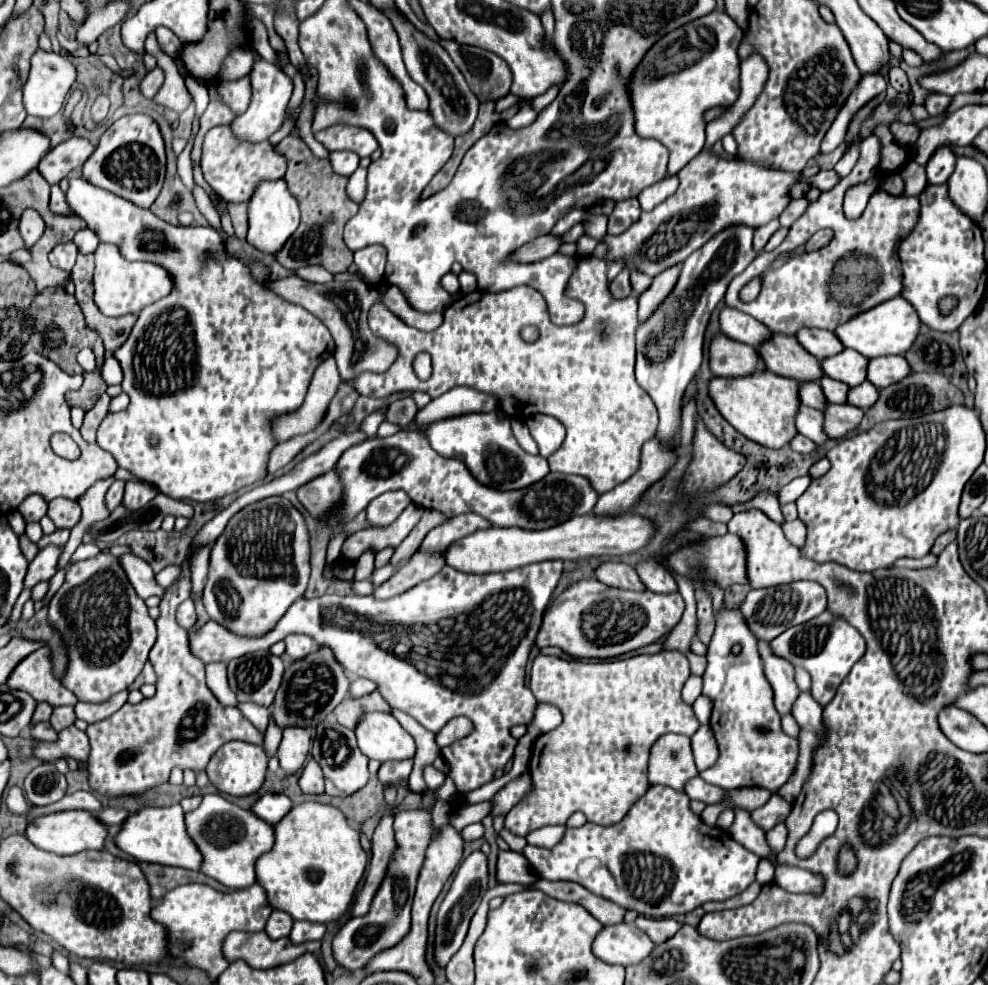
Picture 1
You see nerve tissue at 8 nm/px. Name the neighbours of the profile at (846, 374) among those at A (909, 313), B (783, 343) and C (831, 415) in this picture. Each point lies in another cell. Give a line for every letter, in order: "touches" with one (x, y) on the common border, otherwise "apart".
A: touches (858, 352)
B: touches (821, 368)
C: apart

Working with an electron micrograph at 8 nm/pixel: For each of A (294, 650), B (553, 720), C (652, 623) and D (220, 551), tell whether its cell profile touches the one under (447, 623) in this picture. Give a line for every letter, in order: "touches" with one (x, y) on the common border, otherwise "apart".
A: touches (305, 635)
B: touches (533, 714)
C: touches (541, 623)
D: touches (255, 636)

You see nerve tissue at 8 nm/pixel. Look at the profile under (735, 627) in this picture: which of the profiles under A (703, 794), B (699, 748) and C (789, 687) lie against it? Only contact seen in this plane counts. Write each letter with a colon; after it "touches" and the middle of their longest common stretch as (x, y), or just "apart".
A: touches (710, 783)
B: touches (717, 747)
C: touches (767, 679)

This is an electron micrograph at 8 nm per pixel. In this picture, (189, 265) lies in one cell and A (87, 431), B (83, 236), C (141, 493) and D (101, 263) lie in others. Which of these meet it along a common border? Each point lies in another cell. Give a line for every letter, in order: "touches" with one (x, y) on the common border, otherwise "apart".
A: touches (99, 426)
B: touches (95, 233)
C: touches (153, 486)
D: touches (144, 261)

